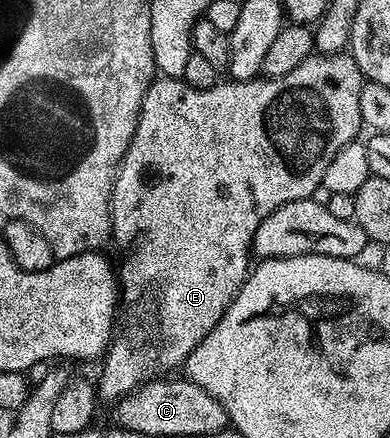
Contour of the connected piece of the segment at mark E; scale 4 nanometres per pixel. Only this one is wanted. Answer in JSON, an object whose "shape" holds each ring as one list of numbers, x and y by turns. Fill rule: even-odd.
{"shape":[[314,54,307,57,303,62,299,62,299,66,295,66,295,70,291,70,291,74,283,74,282,76,275,76,272,78,254,78,252,80,233,80,232,82,218,82,215,86,211,86,207,90,199,90,191,87,190,84,185,83,181,78,157,78,153,81,145,100,142,102,141,112,137,116,137,129,131,138,131,146,127,150,127,154,121,160,121,167,117,169,117,177,113,183,113,195,109,198,109,213,113,219,113,230,111,233,112,243,118,244,121,248,130,248,131,251,126,254,125,261,122,262,121,268,119,264,119,296,122,301,125,300,129,304,137,304,145,296,145,288,150,288,151,291,157,292,157,341,152,344,149,340,144,340,143,337,127,333,126,336,121,334,114,335,113,342,109,346,109,351,105,353,103,359,100,361,101,377,95,380,95,391,102,401,110,400,116,402,121,397,134,392,136,388,140,388,142,384,160,377,168,368,180,369,185,363,185,359,191,354,191,350,195,350,195,346,199,346,199,342,203,342,203,338,207,338,207,334,211,334,211,330,219,322,219,318,227,310,227,306,235,298,235,294,239,294,239,290,243,286,246,276,251,271,251,249,253,246,253,235,255,230,259,230,259,226,265,218,275,210,279,210,279,206,283,206,287,202,295,202,296,200,308,200,313,191,317,187,324,185,325,175,327,174,327,166,331,166,331,158,335,158,335,154,339,154,339,150,343,150,343,146,354,143,358,139,357,131,362,131,363,125,361,123,361,115,359,114,359,90,363,83,363,77,359,69,357,69,356,62,353,61,352,55,349,54]]}

